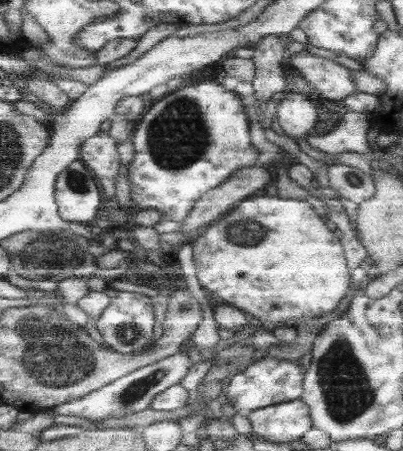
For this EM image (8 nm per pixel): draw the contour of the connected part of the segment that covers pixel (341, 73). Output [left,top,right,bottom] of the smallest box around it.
[286,52,356,101]

